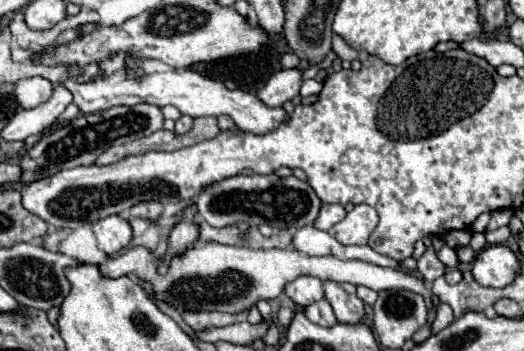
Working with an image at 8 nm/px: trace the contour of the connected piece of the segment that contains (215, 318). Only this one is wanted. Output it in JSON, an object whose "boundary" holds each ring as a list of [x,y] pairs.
{"boundary":[[[184,312],[182,314],[186,324],[192,330],[200,330],[200,328],[220,328],[220,326],[230,326],[236,324],[238,320],[246,320],[246,312],[242,314],[222,314],[222,312]]]}

